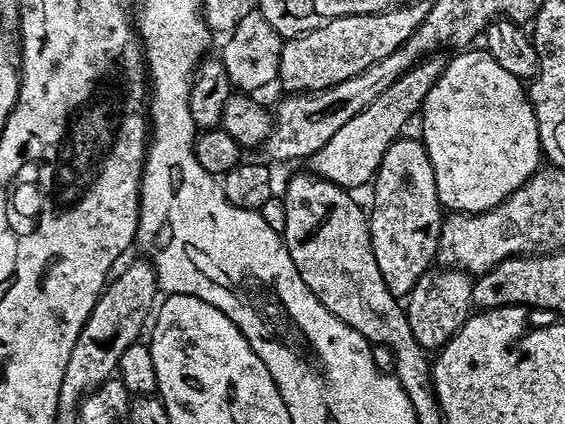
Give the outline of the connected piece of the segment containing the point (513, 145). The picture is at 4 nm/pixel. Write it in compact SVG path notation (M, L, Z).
M468 47L463 51L457 52L455 54L457 57L445 64L442 75L436 80L434 87L430 87L430 91L426 95L424 104L418 114L421 133L419 133L419 136L423 140L426 151L430 155L430 163L434 167L434 183L438 191L438 199L445 210L453 213L485 213L486 211L490 211L495 205L507 199L514 191L518 191L518 187L525 185L542 165L538 123L532 110L532 100L528 97L525 82L521 78L515 77L509 71L506 71L498 63L498 60L492 58L483 48L476 48Z

